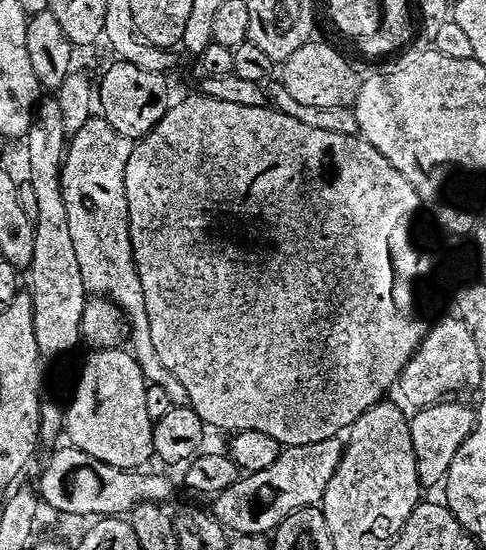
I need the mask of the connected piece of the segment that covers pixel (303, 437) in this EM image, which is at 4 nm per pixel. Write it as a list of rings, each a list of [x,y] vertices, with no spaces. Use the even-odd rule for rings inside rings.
[[[195,95],[186,97],[183,101],[175,100],[164,119],[148,131],[136,142],[132,155],[128,155],[128,163],[124,167],[124,195],[128,199],[128,231],[130,232],[130,243],[134,252],[134,262],[140,275],[140,287],[144,287],[144,307],[148,315],[148,331],[152,335],[152,347],[156,347],[156,355],[160,355],[160,363],[176,375],[180,387],[184,387],[186,401],[190,408],[200,415],[202,424],[214,429],[230,429],[229,431],[264,431],[264,435],[272,435],[278,444],[285,447],[287,445],[303,445],[304,443],[316,443],[320,439],[339,436],[343,431],[349,430],[350,425],[360,415],[364,415],[372,406],[387,396],[386,393],[395,388],[398,384],[400,371],[411,355],[416,351],[418,344],[424,339],[428,328],[428,320],[422,314],[422,296],[429,287],[430,272],[434,269],[434,261],[430,258],[430,253],[418,242],[418,237],[414,234],[414,224],[418,221],[418,209],[423,208],[421,199],[416,195],[412,183],[372,147],[372,143],[363,141],[361,136],[350,133],[337,133],[334,129],[321,129],[318,125],[309,125],[306,121],[301,121],[298,117],[293,117],[290,113],[277,113],[266,105],[260,107],[239,107],[236,103],[224,103],[221,99],[212,99]]]

